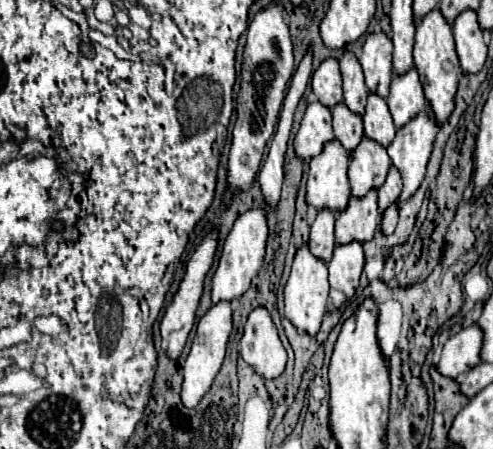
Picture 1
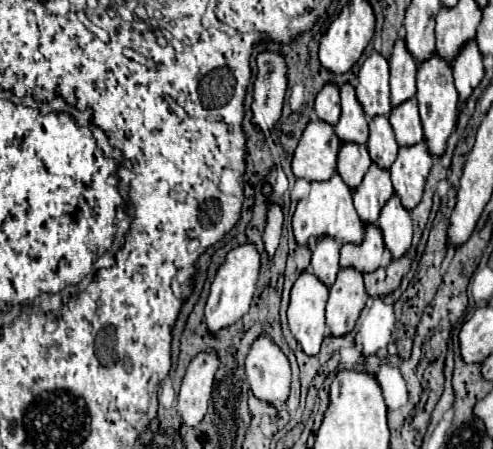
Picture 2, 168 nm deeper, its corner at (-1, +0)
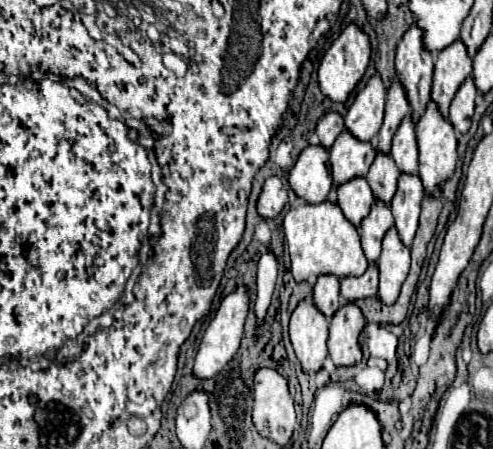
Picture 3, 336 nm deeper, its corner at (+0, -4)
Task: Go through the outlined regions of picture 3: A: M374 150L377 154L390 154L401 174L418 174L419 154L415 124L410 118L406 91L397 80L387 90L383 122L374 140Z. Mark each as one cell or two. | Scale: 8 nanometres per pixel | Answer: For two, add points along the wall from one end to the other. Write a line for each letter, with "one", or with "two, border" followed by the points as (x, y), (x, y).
A: two, border (409, 114), (399, 123), (392, 137), (389, 153)

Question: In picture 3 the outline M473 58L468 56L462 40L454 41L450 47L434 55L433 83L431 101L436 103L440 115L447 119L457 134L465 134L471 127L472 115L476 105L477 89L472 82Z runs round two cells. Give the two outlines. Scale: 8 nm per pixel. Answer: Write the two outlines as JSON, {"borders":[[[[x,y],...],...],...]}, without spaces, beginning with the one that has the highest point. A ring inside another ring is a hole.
{"borders":[[[[462,40],[434,55],[431,101],[436,103],[440,115],[447,119],[452,99],[473,70],[473,58],[468,56]]],[[[467,77],[451,101],[447,121],[451,123],[458,135],[467,133],[471,127],[472,115],[474,115],[477,102],[476,92],[472,77]]]]}

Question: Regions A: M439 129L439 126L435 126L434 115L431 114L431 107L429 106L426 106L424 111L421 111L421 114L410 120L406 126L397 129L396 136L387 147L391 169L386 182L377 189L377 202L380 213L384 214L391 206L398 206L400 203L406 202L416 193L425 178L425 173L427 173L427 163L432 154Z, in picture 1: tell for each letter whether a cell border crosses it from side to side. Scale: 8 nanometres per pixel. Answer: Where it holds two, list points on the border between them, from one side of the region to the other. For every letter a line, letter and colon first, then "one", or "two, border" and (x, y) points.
A: two, border (391, 166), (398, 171), (402, 181), (400, 202)

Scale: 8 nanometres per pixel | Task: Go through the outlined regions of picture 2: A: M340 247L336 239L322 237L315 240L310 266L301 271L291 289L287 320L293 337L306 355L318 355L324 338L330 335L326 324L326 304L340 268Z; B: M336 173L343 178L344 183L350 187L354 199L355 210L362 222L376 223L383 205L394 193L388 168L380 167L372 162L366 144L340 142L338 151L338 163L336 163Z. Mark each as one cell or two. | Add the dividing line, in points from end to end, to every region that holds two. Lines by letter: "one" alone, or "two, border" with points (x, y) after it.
A: two, border (310, 267), (312, 272), (329, 288)
B: two, border (372, 162), (362, 177), (353, 191)

